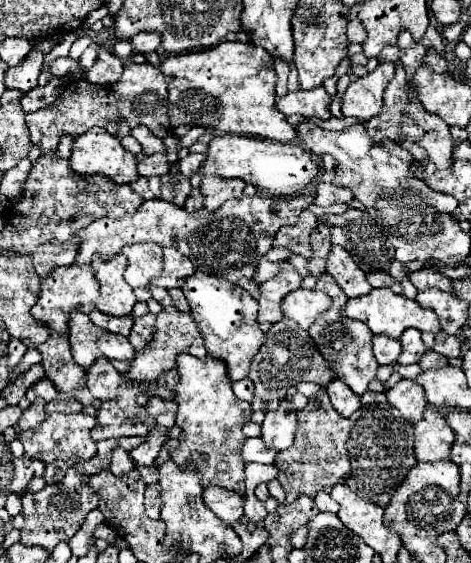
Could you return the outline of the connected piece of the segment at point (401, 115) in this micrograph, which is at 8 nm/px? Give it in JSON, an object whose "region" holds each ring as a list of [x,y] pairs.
{"region":[[[387,46],[379,54],[379,62],[393,62],[393,64],[399,64],[399,66],[397,66],[395,78],[391,80],[391,84],[385,90],[383,112],[379,112],[379,116],[373,116],[371,120],[367,120],[365,128],[367,128],[369,136],[377,144],[381,144],[383,140],[391,140],[391,142],[409,140],[409,142],[417,142],[421,148],[425,148],[427,158],[431,162],[435,162],[435,166],[439,166],[439,170],[445,170],[447,166],[451,166],[451,152],[453,152],[453,140],[451,140],[451,134],[449,134],[449,126],[443,124],[443,120],[439,120],[439,116],[429,114],[415,100],[415,88],[407,82],[405,70],[403,70],[401,60],[399,60],[399,54],[401,54],[401,50],[397,46]]]}

